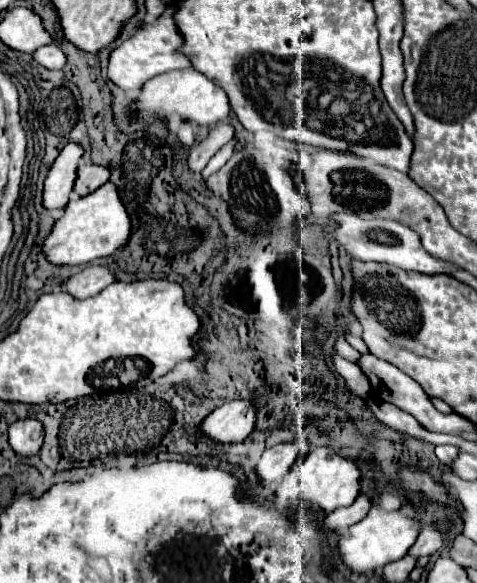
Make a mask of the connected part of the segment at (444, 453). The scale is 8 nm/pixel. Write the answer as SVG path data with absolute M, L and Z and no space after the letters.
M437 446L435 448L435 454L437 454L437 458L439 458L441 464L447 464L449 466L457 458L459 448L457 446Z

